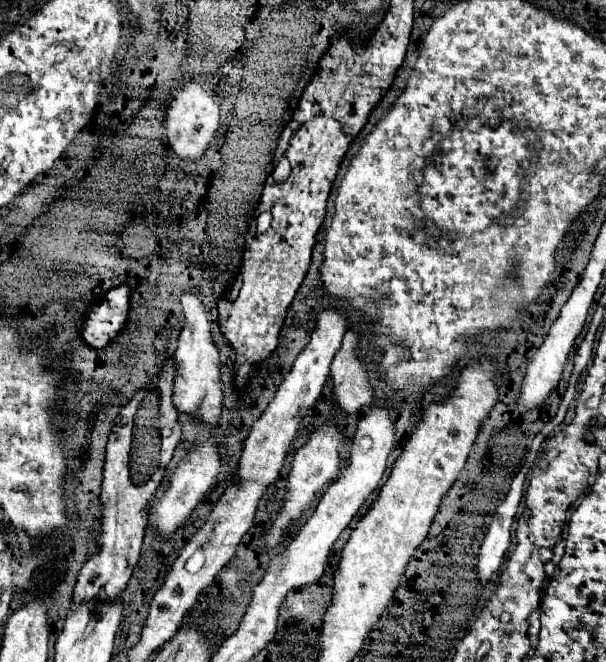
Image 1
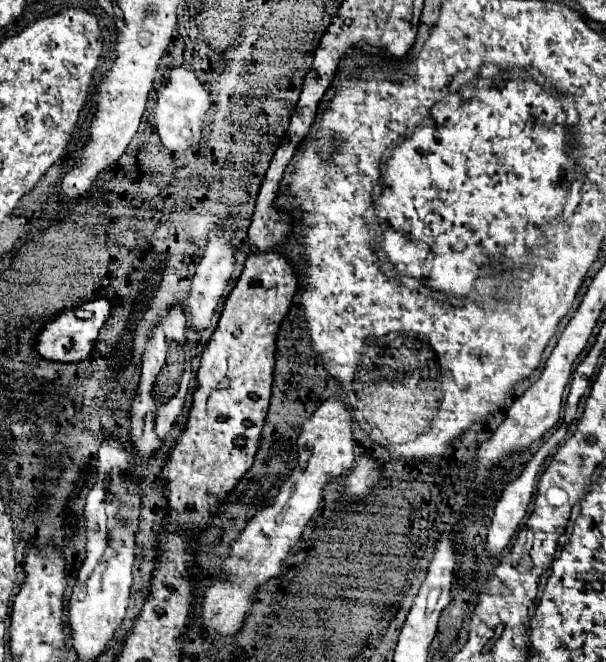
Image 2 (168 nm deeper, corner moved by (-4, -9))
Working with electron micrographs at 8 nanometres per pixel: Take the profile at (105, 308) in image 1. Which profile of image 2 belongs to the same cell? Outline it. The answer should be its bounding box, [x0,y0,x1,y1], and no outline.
[34,298,110,362]

